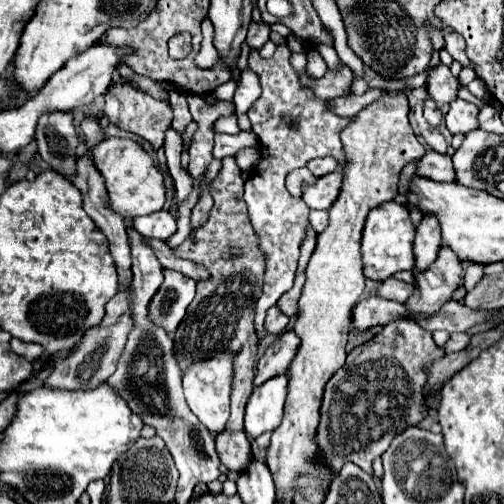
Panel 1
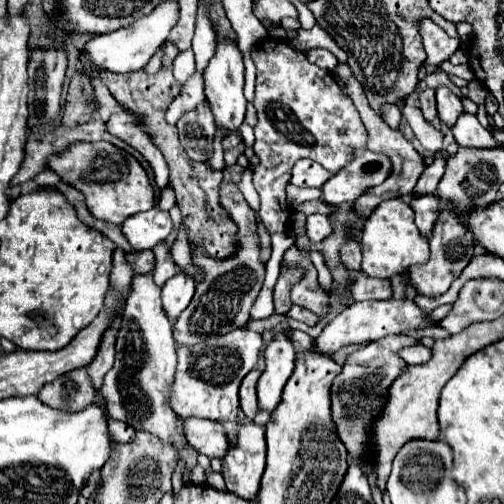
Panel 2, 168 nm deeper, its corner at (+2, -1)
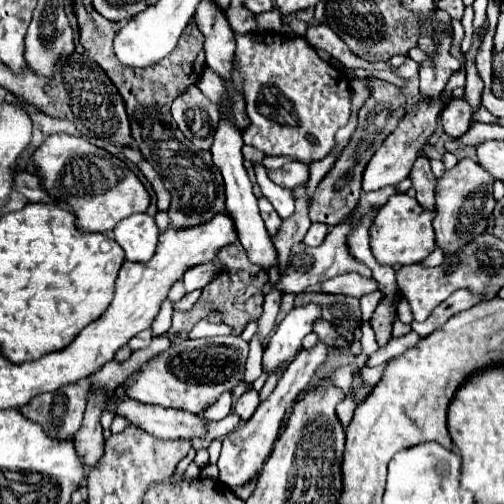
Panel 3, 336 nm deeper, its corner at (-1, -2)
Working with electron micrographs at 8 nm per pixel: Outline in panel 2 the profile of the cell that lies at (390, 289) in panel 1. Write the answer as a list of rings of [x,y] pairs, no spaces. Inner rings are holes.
[[[359,274],[353,278],[349,284],[349,292],[353,300],[363,302],[363,300],[389,300],[391,298],[391,284],[387,278],[373,278],[367,274]]]

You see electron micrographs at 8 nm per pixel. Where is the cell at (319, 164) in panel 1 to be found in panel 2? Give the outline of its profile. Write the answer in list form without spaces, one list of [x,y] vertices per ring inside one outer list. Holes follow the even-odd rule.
[[[299,160],[295,162],[291,170],[289,182],[295,186],[311,186],[311,188],[321,188],[327,178],[331,178],[331,172],[325,170],[321,164],[313,160]]]

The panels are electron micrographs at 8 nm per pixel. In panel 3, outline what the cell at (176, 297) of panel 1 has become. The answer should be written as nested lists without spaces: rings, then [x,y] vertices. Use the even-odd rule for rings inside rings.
[[[210,263],[198,265],[198,267],[190,267],[186,271],[186,275],[182,277],[184,287],[186,287],[186,293],[192,293],[192,291],[204,287],[214,273],[216,273],[216,265],[210,265]]]

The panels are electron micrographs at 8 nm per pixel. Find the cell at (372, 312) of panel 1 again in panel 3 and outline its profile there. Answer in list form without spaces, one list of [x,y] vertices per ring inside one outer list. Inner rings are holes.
[[[318,341],[312,349],[302,349],[296,355],[296,359],[290,363],[290,367],[284,371],[284,375],[278,379],[278,385],[272,391],[272,395],[258,405],[256,413],[248,421],[240,423],[240,427],[236,427],[232,433],[228,433],[224,437],[222,453],[218,459],[218,469],[220,469],[220,481],[226,483],[226,487],[236,489],[236,487],[242,487],[258,477],[266,459],[270,457],[272,443],[278,437],[280,423],[282,423],[286,409],[292,407],[292,403],[300,395],[300,391],[304,391],[310,385],[310,381],[316,375],[316,369],[326,361],[330,349],[332,347],[328,347],[328,343],[324,343],[324,341]]]

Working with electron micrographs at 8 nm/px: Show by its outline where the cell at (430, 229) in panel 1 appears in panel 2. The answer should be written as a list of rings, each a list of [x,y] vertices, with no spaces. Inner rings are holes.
[[[435,192],[431,194],[421,194],[411,202],[411,208],[415,212],[415,224],[423,232],[423,236],[429,236],[437,218],[437,208],[439,208],[439,196]]]

